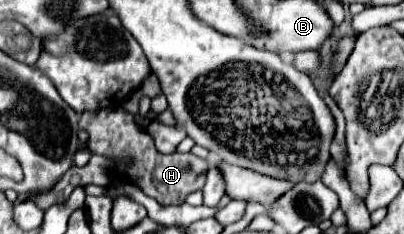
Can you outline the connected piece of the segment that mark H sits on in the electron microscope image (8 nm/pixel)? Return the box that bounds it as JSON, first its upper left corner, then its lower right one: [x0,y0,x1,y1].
[79,109,207,205]

